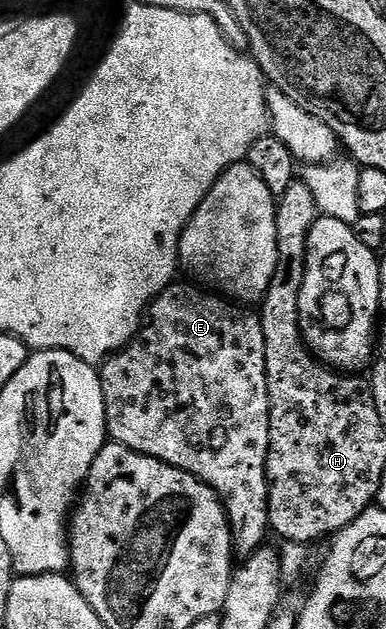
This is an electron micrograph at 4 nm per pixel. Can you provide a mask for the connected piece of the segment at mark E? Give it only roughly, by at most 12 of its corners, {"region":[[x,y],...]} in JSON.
{"region":[[172,283],[101,362],[106,432],[267,544],[257,312]]}

